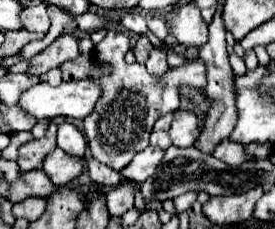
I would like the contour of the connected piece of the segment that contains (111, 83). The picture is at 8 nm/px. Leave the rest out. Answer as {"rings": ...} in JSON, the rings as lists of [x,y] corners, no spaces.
{"rings":[[[112,29],[96,45],[94,57],[98,59],[98,63],[110,63],[110,65],[114,65],[114,71],[110,75],[104,75],[98,69],[94,69],[90,73],[90,77],[100,81],[102,97],[98,99],[94,111],[84,119],[84,129],[86,129],[86,137],[90,143],[92,155],[100,163],[104,163],[116,171],[126,167],[138,151],[148,147],[148,135],[150,135],[156,119],[160,119],[168,111],[178,109],[182,87],[204,89],[207,85],[206,65],[200,57],[196,57],[180,67],[168,67],[168,71],[162,77],[154,77],[148,73],[148,69],[144,65],[140,65],[140,63],[128,65],[124,61],[126,46],[130,46],[130,40],[126,34],[112,31]]]}

